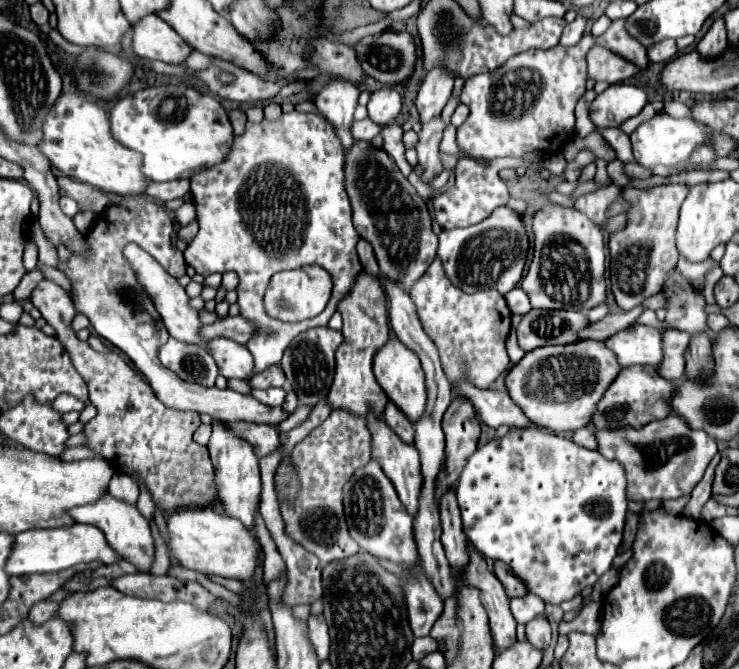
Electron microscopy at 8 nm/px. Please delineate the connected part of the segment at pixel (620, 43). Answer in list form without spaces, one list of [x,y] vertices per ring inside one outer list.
[[[615,20],[612,22],[609,31],[602,36],[596,37],[596,43],[600,46],[610,48],[612,52],[632,60],[636,66],[642,70],[648,66],[648,56],[646,48],[626,32],[626,20]]]

